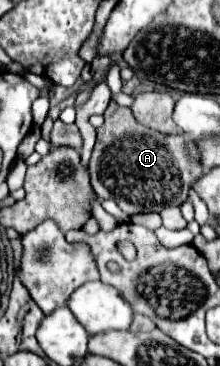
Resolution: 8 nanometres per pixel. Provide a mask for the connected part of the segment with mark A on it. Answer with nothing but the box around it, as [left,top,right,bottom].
[90,101,202,215]

